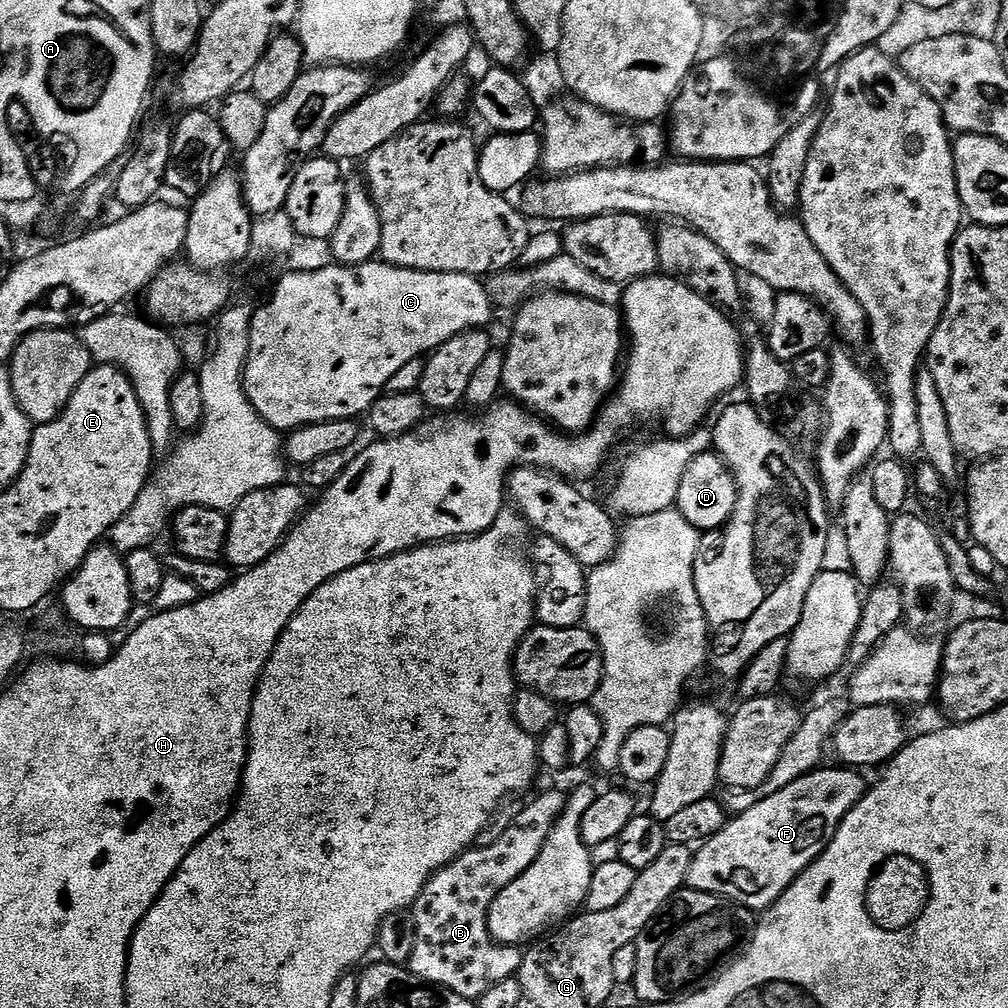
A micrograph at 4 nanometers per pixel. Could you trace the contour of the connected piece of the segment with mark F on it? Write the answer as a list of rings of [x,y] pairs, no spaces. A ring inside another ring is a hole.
[[[826,767],[806,773],[752,809],[733,815],[718,834],[695,849],[687,887],[723,896],[749,910],[770,907],[824,853],[848,811],[864,797],[866,783],[859,771]]]

